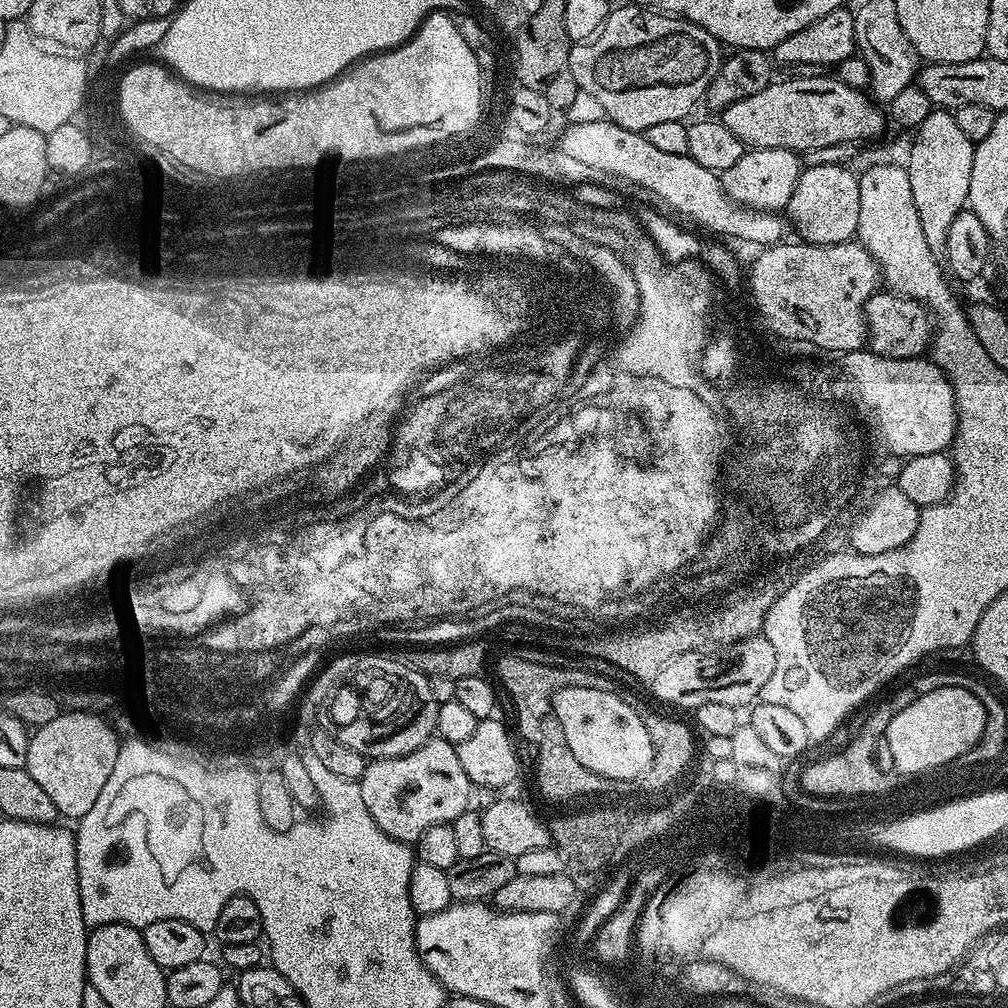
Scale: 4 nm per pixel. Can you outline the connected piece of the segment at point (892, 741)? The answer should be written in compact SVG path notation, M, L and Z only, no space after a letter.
M942 688L924 690L919 693L916 701L890 722L886 737L886 752L892 756L891 767L895 770L907 769L913 772L915 768L938 766L942 760L954 758L959 761L973 746L980 741L984 732L984 707L982 702L964 688Z

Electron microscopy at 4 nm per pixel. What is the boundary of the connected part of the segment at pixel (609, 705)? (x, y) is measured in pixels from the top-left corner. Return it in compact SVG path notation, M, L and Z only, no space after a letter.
M570 686L560 688L552 698L552 708L558 722L562 722L562 734L566 734L566 746L574 758L604 776L610 782L616 780L639 781L652 767L652 743L646 734L643 715L635 712L620 696L608 688Z

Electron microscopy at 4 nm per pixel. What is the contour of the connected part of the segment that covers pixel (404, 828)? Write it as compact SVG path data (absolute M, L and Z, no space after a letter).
M433 738L405 756L389 760L372 760L358 780L362 802L370 810L370 818L390 838L412 846L430 830L430 826L451 824L458 814L469 811L474 800L474 785L458 762L456 745Z

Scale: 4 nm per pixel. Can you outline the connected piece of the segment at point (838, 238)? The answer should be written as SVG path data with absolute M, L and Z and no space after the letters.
M822 165L804 168L798 178L798 186L794 186L794 194L790 194L790 202L786 209L787 219L791 227L805 244L846 244L856 236L858 226L858 198L860 197L860 181L852 168L842 165Z

